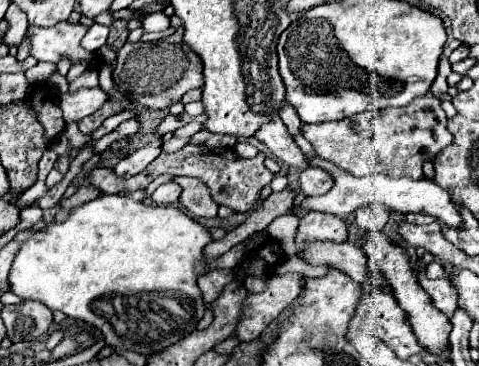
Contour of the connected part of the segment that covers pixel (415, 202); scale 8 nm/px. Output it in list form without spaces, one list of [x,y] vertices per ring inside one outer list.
[[[318,156],[306,157],[309,165],[314,167],[320,167],[332,174],[336,178],[336,184],[334,188],[330,189],[330,192],[322,194],[322,196],[316,196],[316,198],[304,198],[298,206],[294,208],[304,208],[304,210],[318,210],[318,212],[326,212],[326,214],[334,214],[334,216],[348,216],[352,214],[356,208],[364,206],[364,204],[370,204],[370,202],[380,202],[396,212],[402,212],[402,214],[410,214],[410,212],[420,212],[420,214],[432,214],[436,216],[440,222],[448,224],[448,226],[460,226],[462,224],[462,218],[458,214],[458,208],[456,204],[450,200],[448,192],[444,188],[440,188],[438,184],[430,182],[430,180],[412,180],[412,178],[390,178],[386,174],[370,174],[370,176],[364,176],[364,178],[356,178],[344,170],[340,170],[338,166],[330,164],[330,162],[321,159]]]

